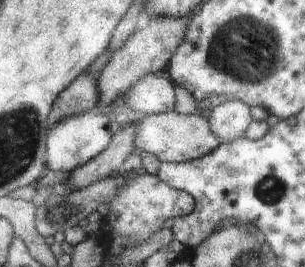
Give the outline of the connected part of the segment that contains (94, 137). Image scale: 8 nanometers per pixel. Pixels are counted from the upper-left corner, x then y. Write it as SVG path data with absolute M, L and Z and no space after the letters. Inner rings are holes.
M97 110L72 116L62 124L49 127L48 133L48 168L68 174L106 152L115 137L115 133L112 132L112 125L110 125L108 110Z

